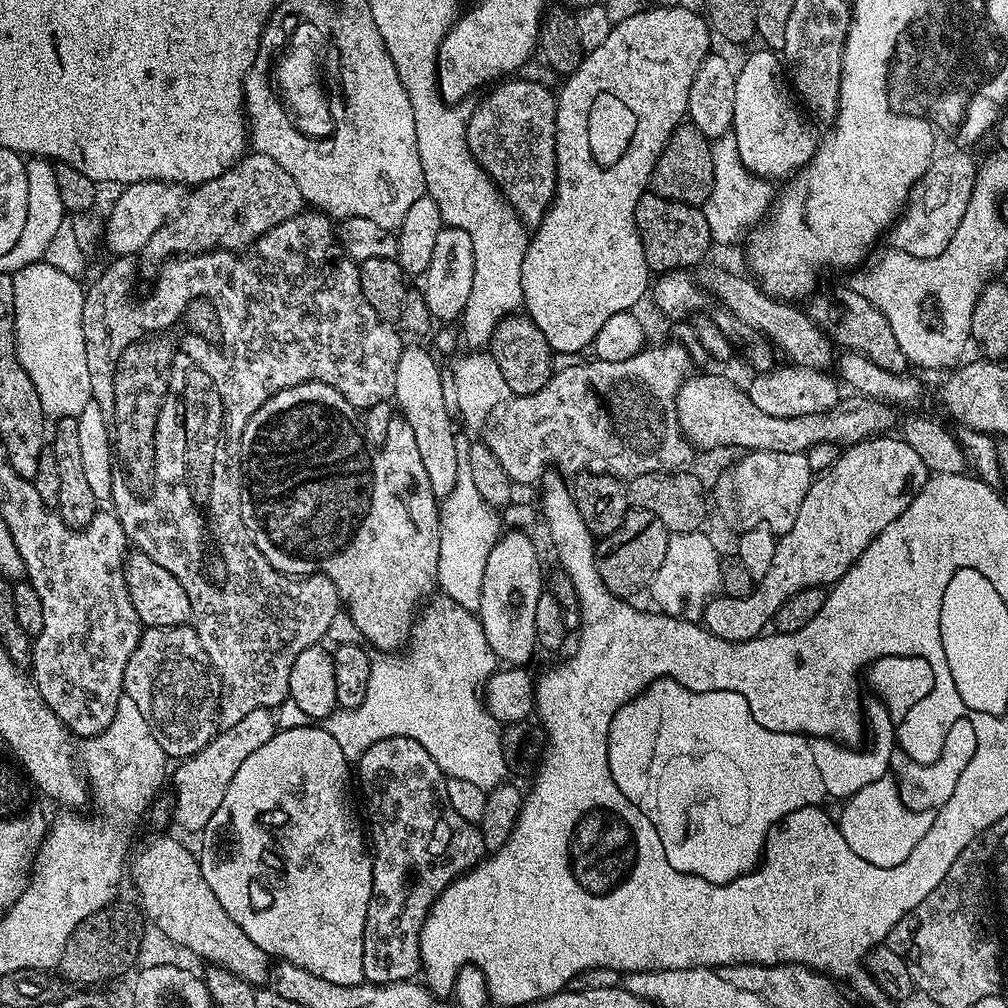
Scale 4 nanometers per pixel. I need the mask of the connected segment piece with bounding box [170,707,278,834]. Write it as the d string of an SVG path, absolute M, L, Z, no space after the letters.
M267 707L255 708L243 713L239 718L231 721L228 728L213 736L211 742L193 756L187 757L176 768L176 777L171 777L170 788L176 791L174 800L174 820L177 820L188 832L203 833L206 822L214 818L214 810L222 806L222 798L226 798L226 790L230 782L234 782L234 774L238 774L238 766L254 754L261 746L266 746L270 738L278 731L276 720L271 716Z

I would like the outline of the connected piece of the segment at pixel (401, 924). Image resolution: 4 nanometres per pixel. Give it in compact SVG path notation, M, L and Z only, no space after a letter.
M386 738L382 742L374 742L374 746L360 756L358 767L360 788L364 791L368 820L372 823L370 840L374 845L371 853L372 897L364 927L364 978L369 984L397 984L403 980L411 981L415 977L412 975L421 971L420 931L432 911L432 904L452 881L485 859L486 849L479 827L466 822L466 818L450 806L446 798L444 771L422 746L418 746L418 742L410 738Z

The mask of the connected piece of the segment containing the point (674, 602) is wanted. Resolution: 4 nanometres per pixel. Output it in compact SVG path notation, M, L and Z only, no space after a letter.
M705 531L671 533L666 557L649 584L648 595L658 604L657 607L670 614L682 612L687 604L694 608L706 604L719 591L721 559Z

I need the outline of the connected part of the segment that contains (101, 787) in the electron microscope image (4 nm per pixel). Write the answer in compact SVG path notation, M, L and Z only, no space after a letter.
M121 695L110 726L106 726L106 730L102 730L96 736L87 737L83 744L82 772L90 789L91 803L96 803L97 810L108 820L132 820L143 812L145 815L157 795L155 792L163 784L165 787L164 767L170 764L170 757L164 753L162 746L158 746L158 738L152 733L152 728L146 722L146 718L142 718L142 710L134 706L129 696Z

